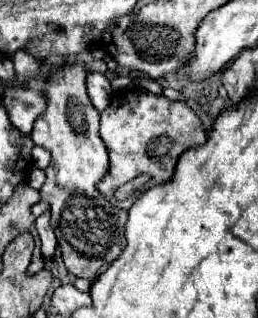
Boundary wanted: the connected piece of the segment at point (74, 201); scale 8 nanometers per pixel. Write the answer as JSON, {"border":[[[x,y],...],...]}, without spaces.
{"border":[[[65,62],[59,72],[53,72],[47,78],[47,86],[43,90],[43,96],[47,100],[45,112],[35,120],[31,140],[35,146],[41,146],[51,152],[51,162],[45,168],[45,182],[41,186],[41,200],[45,200],[51,206],[51,228],[57,236],[63,262],[71,274],[77,278],[91,280],[99,270],[107,268],[119,254],[125,242],[125,222],[127,212],[121,208],[115,208],[107,198],[103,198],[101,192],[97,192],[95,184],[107,174],[109,168],[109,156],[103,140],[99,138],[99,112],[91,104],[87,90],[85,90],[85,76],[87,68],[85,62]]]}

